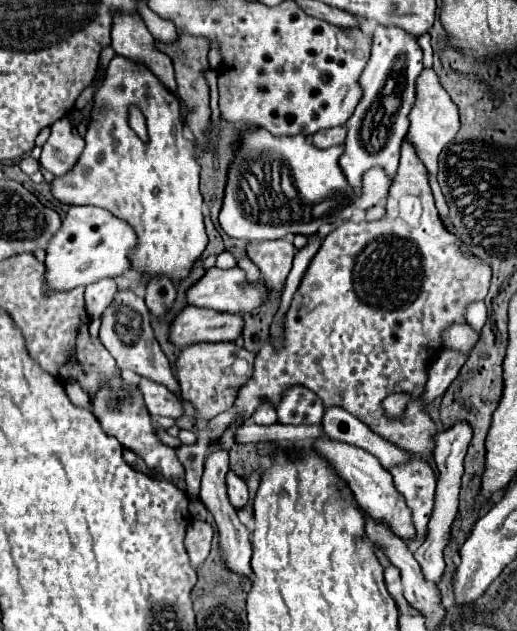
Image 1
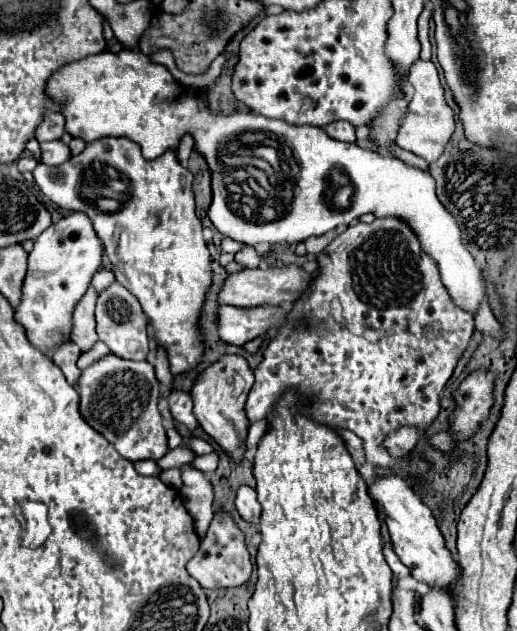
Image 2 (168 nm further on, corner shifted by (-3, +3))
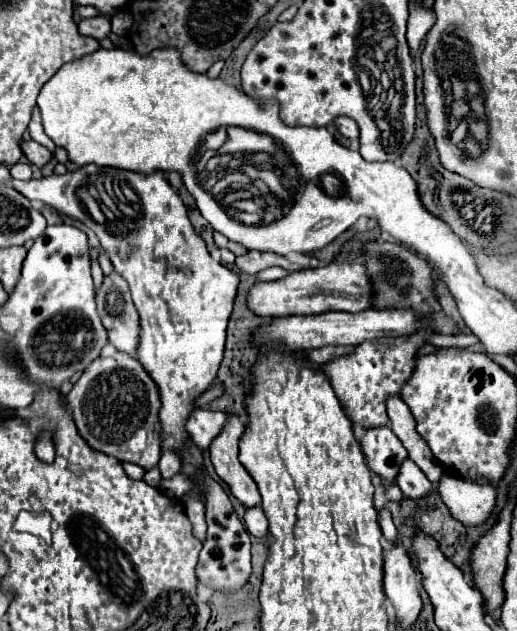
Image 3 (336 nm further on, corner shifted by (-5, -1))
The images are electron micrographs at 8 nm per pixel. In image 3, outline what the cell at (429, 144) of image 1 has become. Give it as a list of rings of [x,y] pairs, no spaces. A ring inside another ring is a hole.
[[[412,3],[410,5],[410,19],[408,19],[408,45],[412,49],[412,55],[418,51],[422,39],[426,33],[432,29],[436,23],[436,13],[432,9],[426,9],[422,3]]]

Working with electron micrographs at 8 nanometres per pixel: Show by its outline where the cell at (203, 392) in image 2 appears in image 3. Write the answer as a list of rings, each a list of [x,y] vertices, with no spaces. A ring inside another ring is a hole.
[[[228,415],[224,431],[214,439],[210,447],[210,459],[216,475],[230,487],[230,493],[244,505],[244,509],[260,507],[262,499],[254,479],[238,461],[238,441],[244,433],[244,423],[238,415]]]

